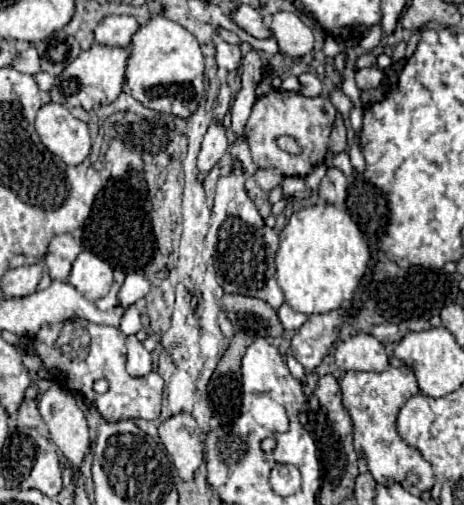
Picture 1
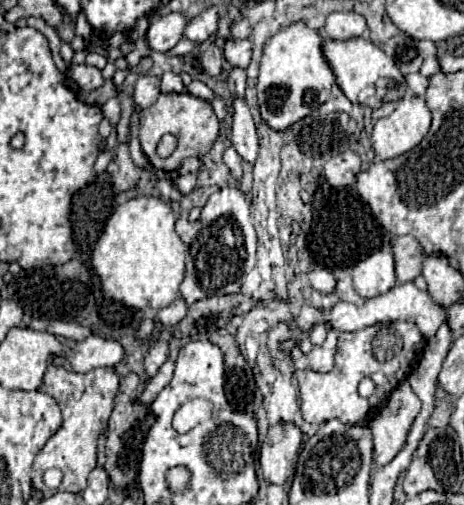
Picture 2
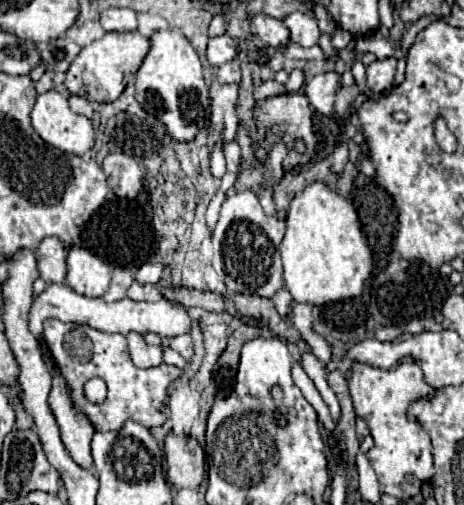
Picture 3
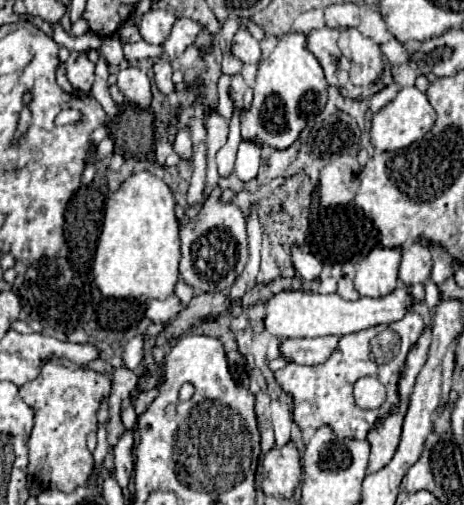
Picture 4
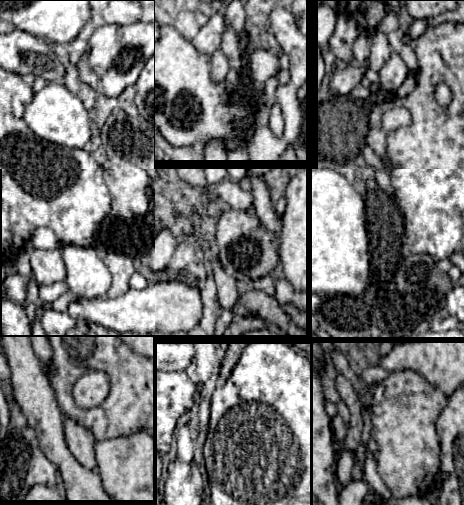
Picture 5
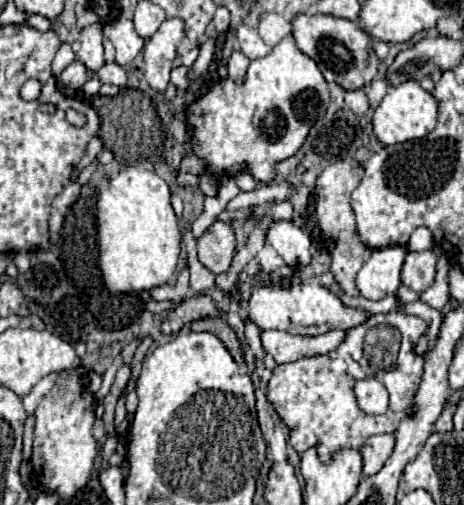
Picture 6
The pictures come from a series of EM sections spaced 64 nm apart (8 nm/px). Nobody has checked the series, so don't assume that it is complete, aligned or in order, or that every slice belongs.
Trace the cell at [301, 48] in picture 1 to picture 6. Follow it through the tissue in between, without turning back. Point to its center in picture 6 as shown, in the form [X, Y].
[148, 17]

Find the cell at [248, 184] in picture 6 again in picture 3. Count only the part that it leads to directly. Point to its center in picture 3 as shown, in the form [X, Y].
[216, 159]

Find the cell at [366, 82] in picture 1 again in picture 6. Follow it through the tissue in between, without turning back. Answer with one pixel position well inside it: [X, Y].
[76, 75]

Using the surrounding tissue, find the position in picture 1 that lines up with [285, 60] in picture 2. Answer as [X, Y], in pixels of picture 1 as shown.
[178, 60]

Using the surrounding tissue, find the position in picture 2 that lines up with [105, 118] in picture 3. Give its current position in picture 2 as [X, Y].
[358, 118]

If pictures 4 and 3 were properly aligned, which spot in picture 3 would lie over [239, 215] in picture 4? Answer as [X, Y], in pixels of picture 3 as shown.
[224, 215]

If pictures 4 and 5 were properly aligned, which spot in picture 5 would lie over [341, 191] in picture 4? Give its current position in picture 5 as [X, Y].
[123, 189]

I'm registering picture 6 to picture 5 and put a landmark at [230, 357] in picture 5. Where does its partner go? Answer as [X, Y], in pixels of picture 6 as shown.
[234, 350]

